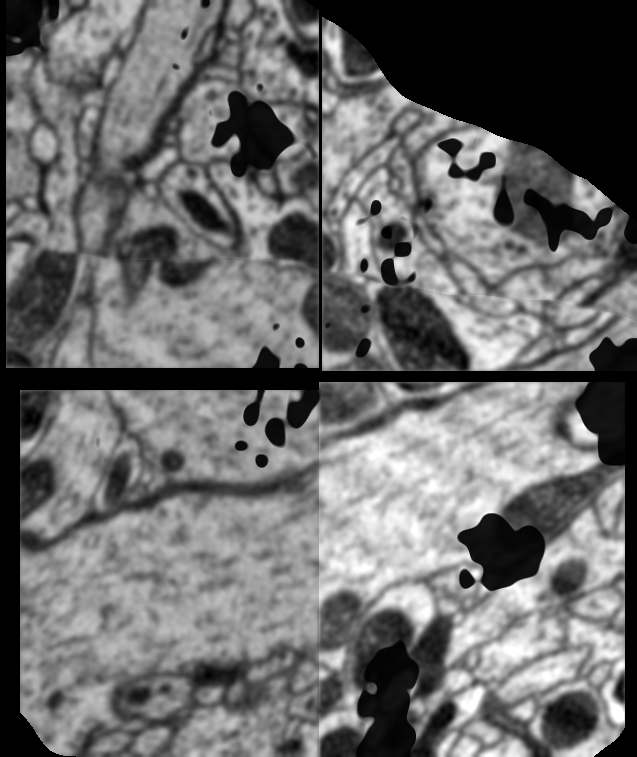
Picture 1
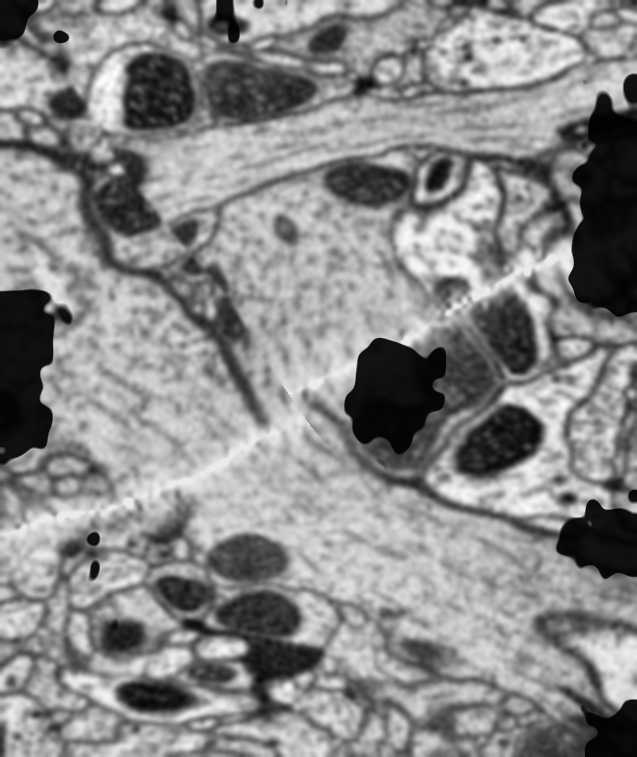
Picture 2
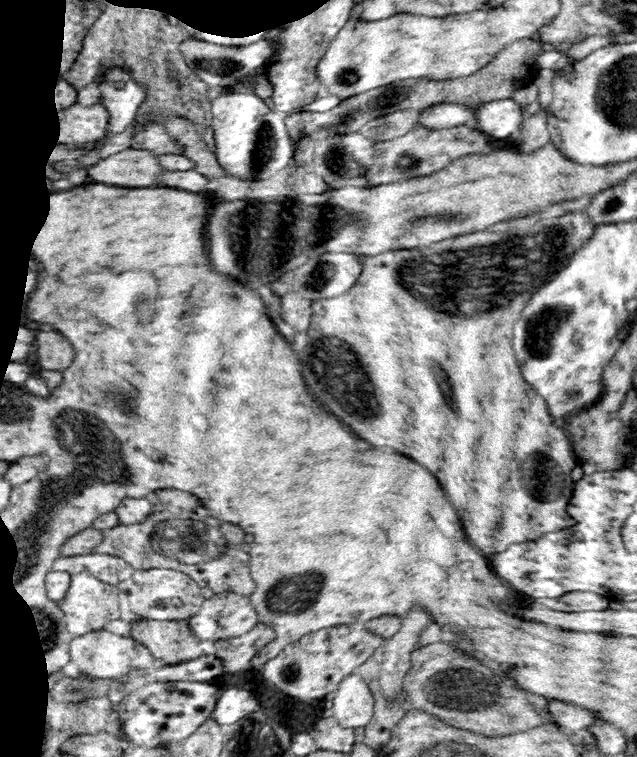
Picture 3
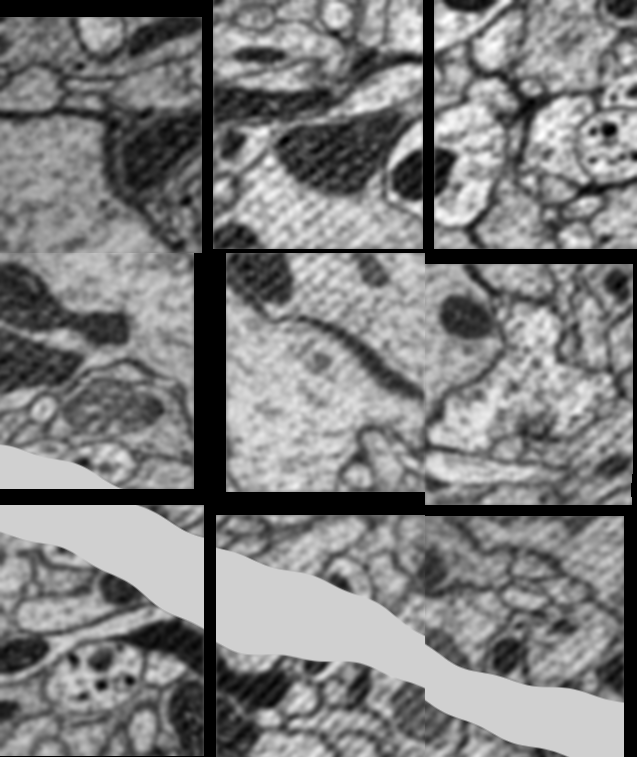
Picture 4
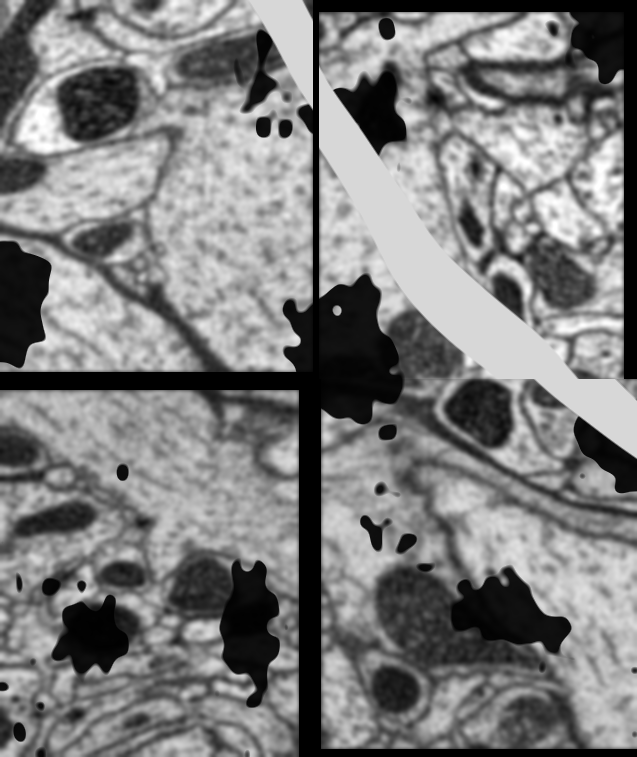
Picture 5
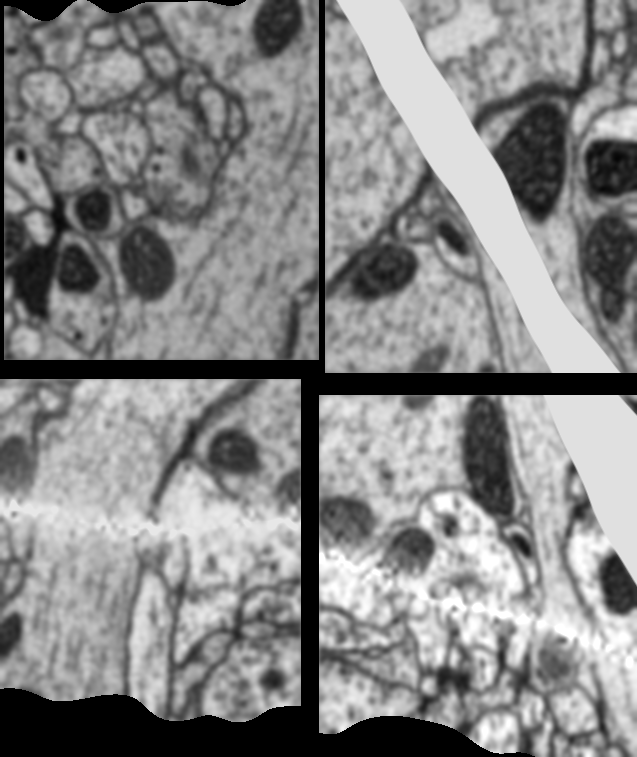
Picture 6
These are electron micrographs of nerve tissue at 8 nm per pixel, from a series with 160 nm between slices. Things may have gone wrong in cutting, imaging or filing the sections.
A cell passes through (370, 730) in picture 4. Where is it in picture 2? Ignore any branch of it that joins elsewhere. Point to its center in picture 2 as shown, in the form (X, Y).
(307, 748)

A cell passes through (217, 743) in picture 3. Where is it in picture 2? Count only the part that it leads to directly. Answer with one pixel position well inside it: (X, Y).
(169, 661)

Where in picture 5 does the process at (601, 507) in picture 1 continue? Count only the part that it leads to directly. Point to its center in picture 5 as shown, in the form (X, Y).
(447, 695)

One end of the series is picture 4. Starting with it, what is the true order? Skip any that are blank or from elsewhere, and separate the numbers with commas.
4, 3, 6, 2, 1, 5

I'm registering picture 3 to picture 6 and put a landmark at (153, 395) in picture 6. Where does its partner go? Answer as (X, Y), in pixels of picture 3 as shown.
(432, 565)

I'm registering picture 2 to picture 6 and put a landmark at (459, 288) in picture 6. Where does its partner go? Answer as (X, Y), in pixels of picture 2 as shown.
(247, 223)

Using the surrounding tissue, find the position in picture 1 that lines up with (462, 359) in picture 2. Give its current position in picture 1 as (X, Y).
(340, 299)

